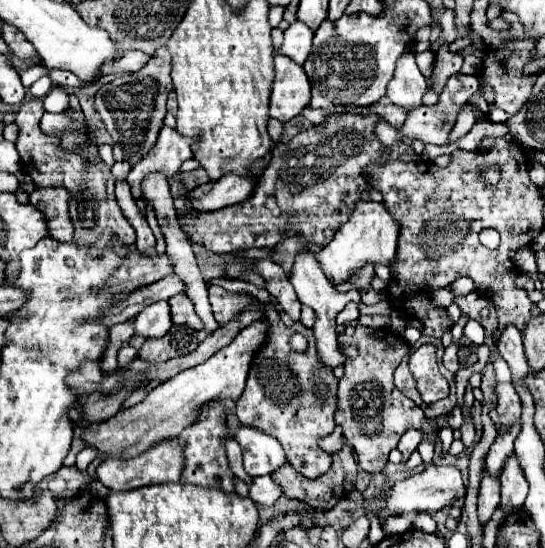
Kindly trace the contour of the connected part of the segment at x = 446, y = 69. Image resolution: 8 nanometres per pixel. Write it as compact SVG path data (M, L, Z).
M442 44L436 52L436 62L434 70L430 76L430 88L440 94L452 74L456 74L462 68L462 56L456 56L454 52L448 50L448 44Z

